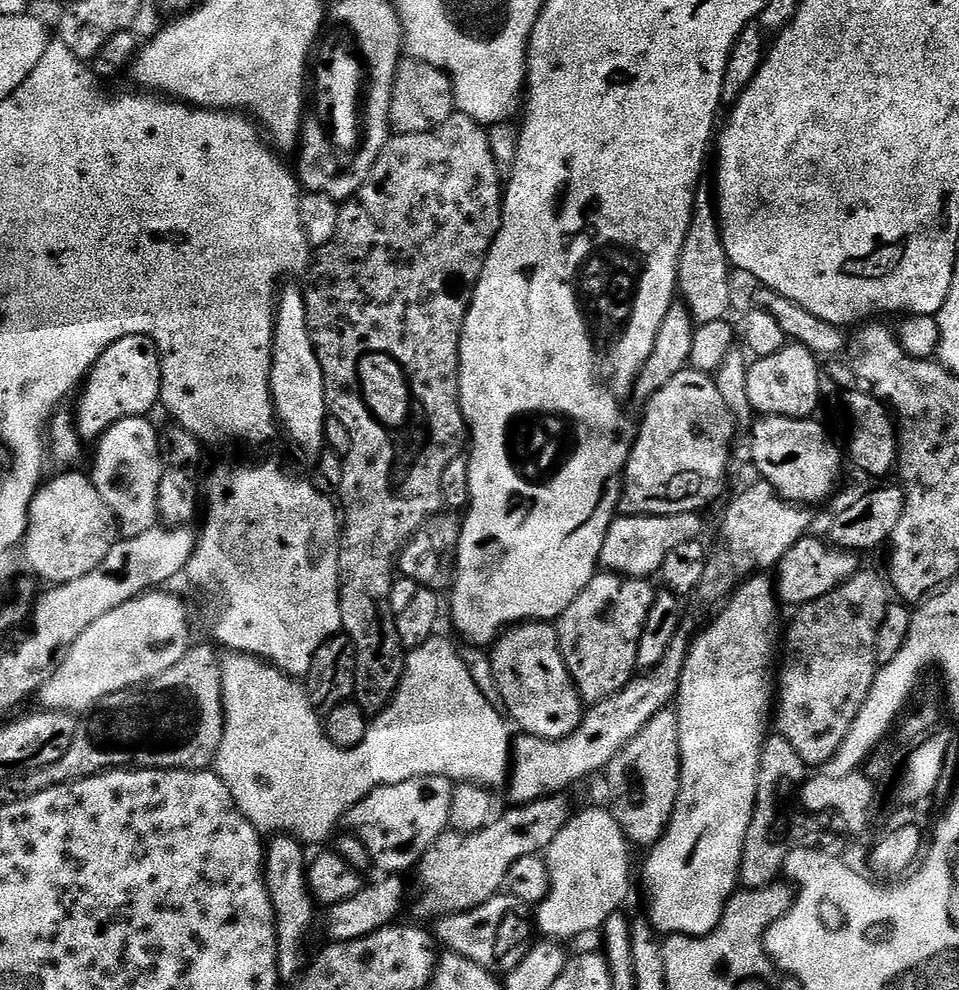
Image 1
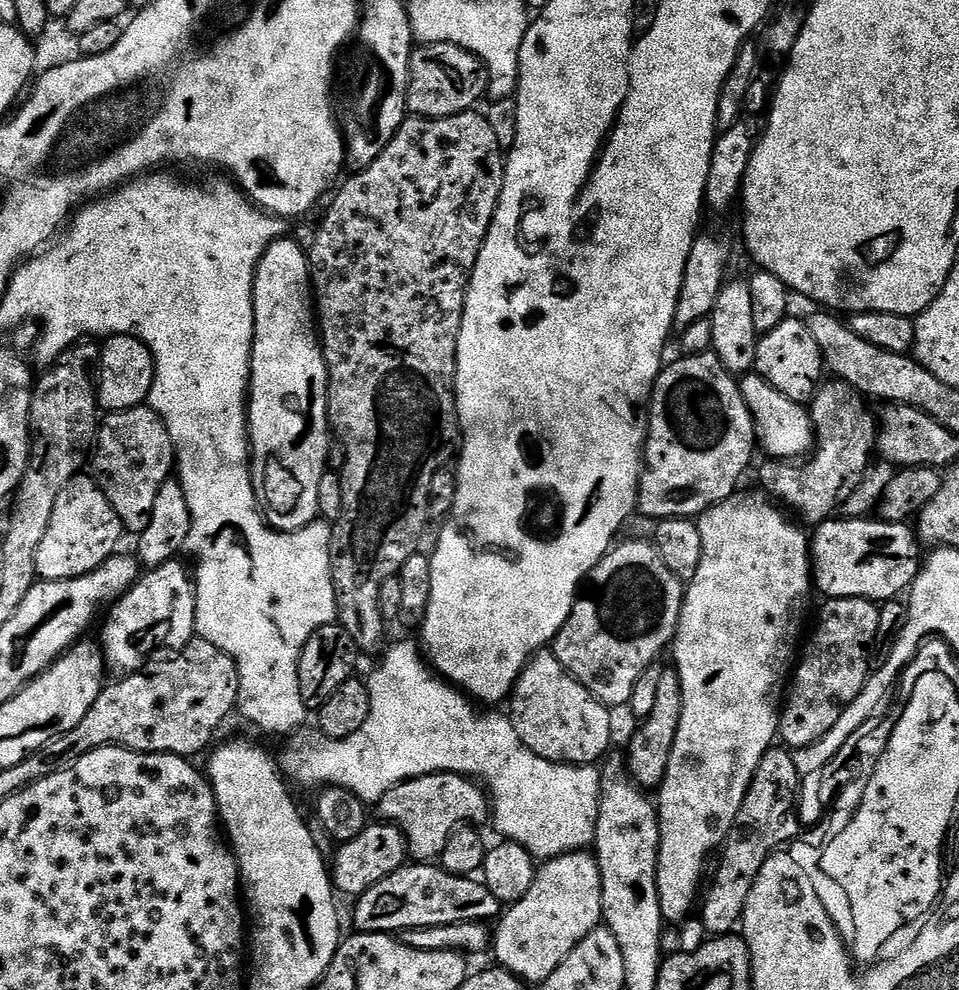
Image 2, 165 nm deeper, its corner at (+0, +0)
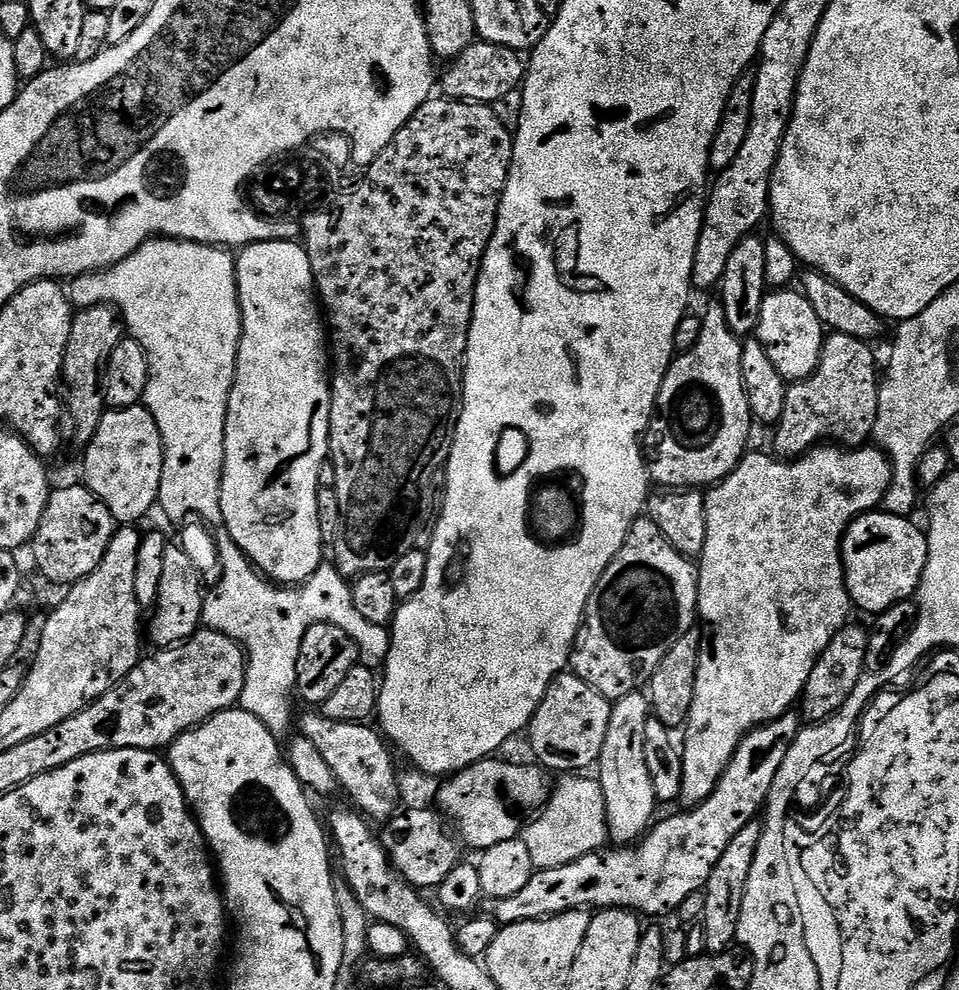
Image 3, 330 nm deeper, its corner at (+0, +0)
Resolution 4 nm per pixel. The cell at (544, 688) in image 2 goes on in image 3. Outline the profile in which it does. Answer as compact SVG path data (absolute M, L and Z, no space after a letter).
M571 674L555 676L526 729L532 752L537 756L535 759L545 769L553 768L559 774L580 774L591 764L593 767L602 754L602 742L606 742L606 726L610 724L611 713L609 700L582 682L582 678Z

